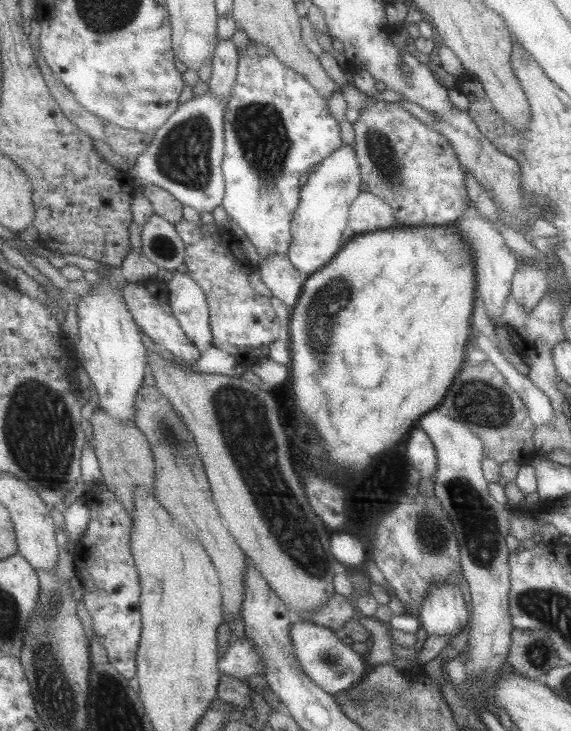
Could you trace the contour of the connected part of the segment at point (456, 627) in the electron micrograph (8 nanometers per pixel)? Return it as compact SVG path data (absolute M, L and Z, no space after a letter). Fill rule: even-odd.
M434 583L418 610L419 621L428 636L456 636L468 622L462 591L452 583Z

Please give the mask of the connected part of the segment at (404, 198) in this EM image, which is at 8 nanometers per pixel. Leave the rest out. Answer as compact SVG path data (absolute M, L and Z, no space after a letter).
M368 95L365 98L365 107L358 120L353 123L355 142L352 145L360 164L361 182L368 185L371 194L378 196L394 210L394 216L400 224L404 222L408 226L450 226L456 223L468 208L472 208L473 203L464 183L466 175L450 141L440 131L426 126L412 116L400 103L385 102Z

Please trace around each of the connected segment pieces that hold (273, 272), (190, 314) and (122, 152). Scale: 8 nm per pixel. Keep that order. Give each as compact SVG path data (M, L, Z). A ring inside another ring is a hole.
M278 253L260 260L257 268L273 297L282 301L289 311L294 310L309 275L301 273L286 255Z
M176 271L173 278L166 282L167 298L174 316L179 320L182 330L186 336L197 346L199 353L202 354L213 346L211 326L209 323L209 309L206 303L206 295L202 287L188 276L188 273L179 273Z
M41 50L38 52L37 63L39 64L39 69L45 78L46 84L48 85L49 91L51 95L55 98L55 101L58 103L58 106L62 109L62 112L76 125L80 130L83 130L86 134L89 134L93 140L101 140L106 144L112 147L112 150L116 152L116 154L125 157L126 160L128 158L138 158L138 156L142 155L144 149L147 149L148 144L153 139L152 135L144 134L142 132L136 132L135 130L126 130L117 124L112 122L108 122L92 112L88 112L84 106L82 106L75 97L73 92L70 92L70 89L67 88L66 85L63 84L61 80L56 78L56 75L50 67L46 64L44 57L41 55Z

